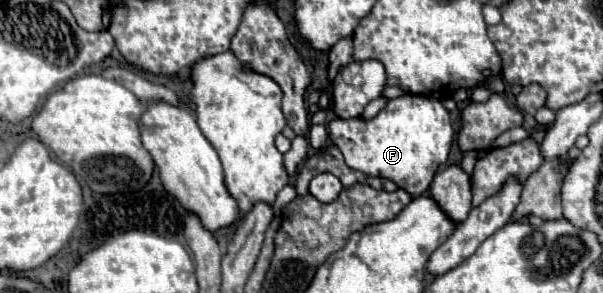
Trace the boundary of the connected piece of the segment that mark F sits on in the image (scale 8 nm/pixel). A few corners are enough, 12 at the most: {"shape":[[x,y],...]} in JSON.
{"shape":[[400,96],[334,118],[350,168],[428,190],[454,140],[440,100]]}

